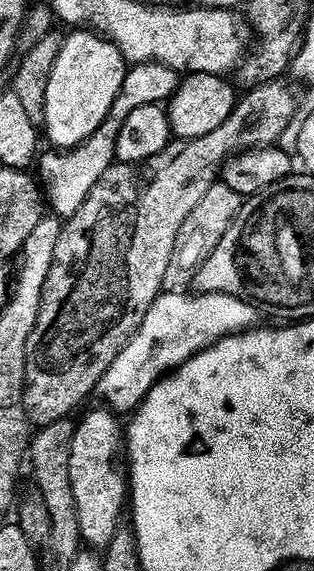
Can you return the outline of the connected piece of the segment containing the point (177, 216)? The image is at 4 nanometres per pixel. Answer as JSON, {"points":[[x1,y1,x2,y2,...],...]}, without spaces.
{"points":[[284,80,260,83,257,86,245,89,243,93,239,95,237,104,230,112,229,118,223,120,218,128,211,129,206,135,194,139,176,138,169,140,166,148,162,148,160,152,154,152,154,156,150,156,141,162,113,162,111,166,106,168,102,176,98,177,94,186,90,188,89,194,82,200,81,207,63,223,57,243,54,244,53,260,45,280,37,322,34,324,33,330,29,332,29,338,25,344,23,406,28,413,29,423,33,427,39,428,46,424,52,424,54,420,59,418,68,418,71,415,71,410,88,393,91,395,95,391,102,372,106,372,106,368,110,368,110,364,114,364,114,356,118,356,120,349,128,343,132,333,142,324,152,301,161,294,166,264,170,260,170,252,174,252,174,236,178,236,178,228,182,228,182,220,186,220,186,216,190,216,190,211,194,208,194,204,198,204,198,200,202,200,206,188,210,188,212,183,217,181,224,159,232,157,233,154,249,146,273,145,279,139,280,133,287,128,288,123,297,117,296,94,284,83]]}

